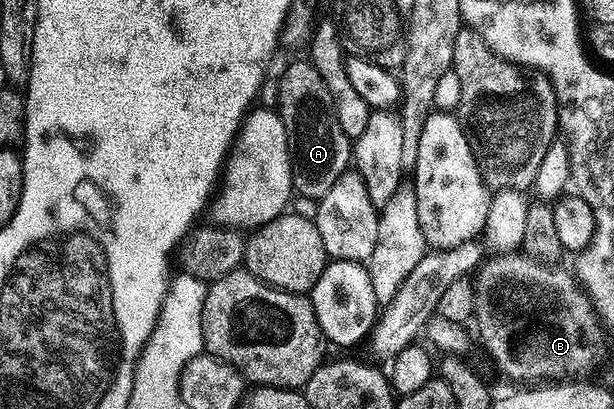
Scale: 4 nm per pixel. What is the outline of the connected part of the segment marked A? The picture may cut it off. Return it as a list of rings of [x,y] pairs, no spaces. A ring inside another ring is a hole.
[[[308,59],[293,61],[281,73],[277,81],[276,108],[283,119],[283,127],[287,131],[287,147],[289,158],[293,164],[293,187],[300,196],[318,199],[335,187],[335,179],[347,172],[351,165],[351,138],[343,135],[343,127],[332,115],[333,100],[327,91],[327,83],[315,71],[313,62]]]

